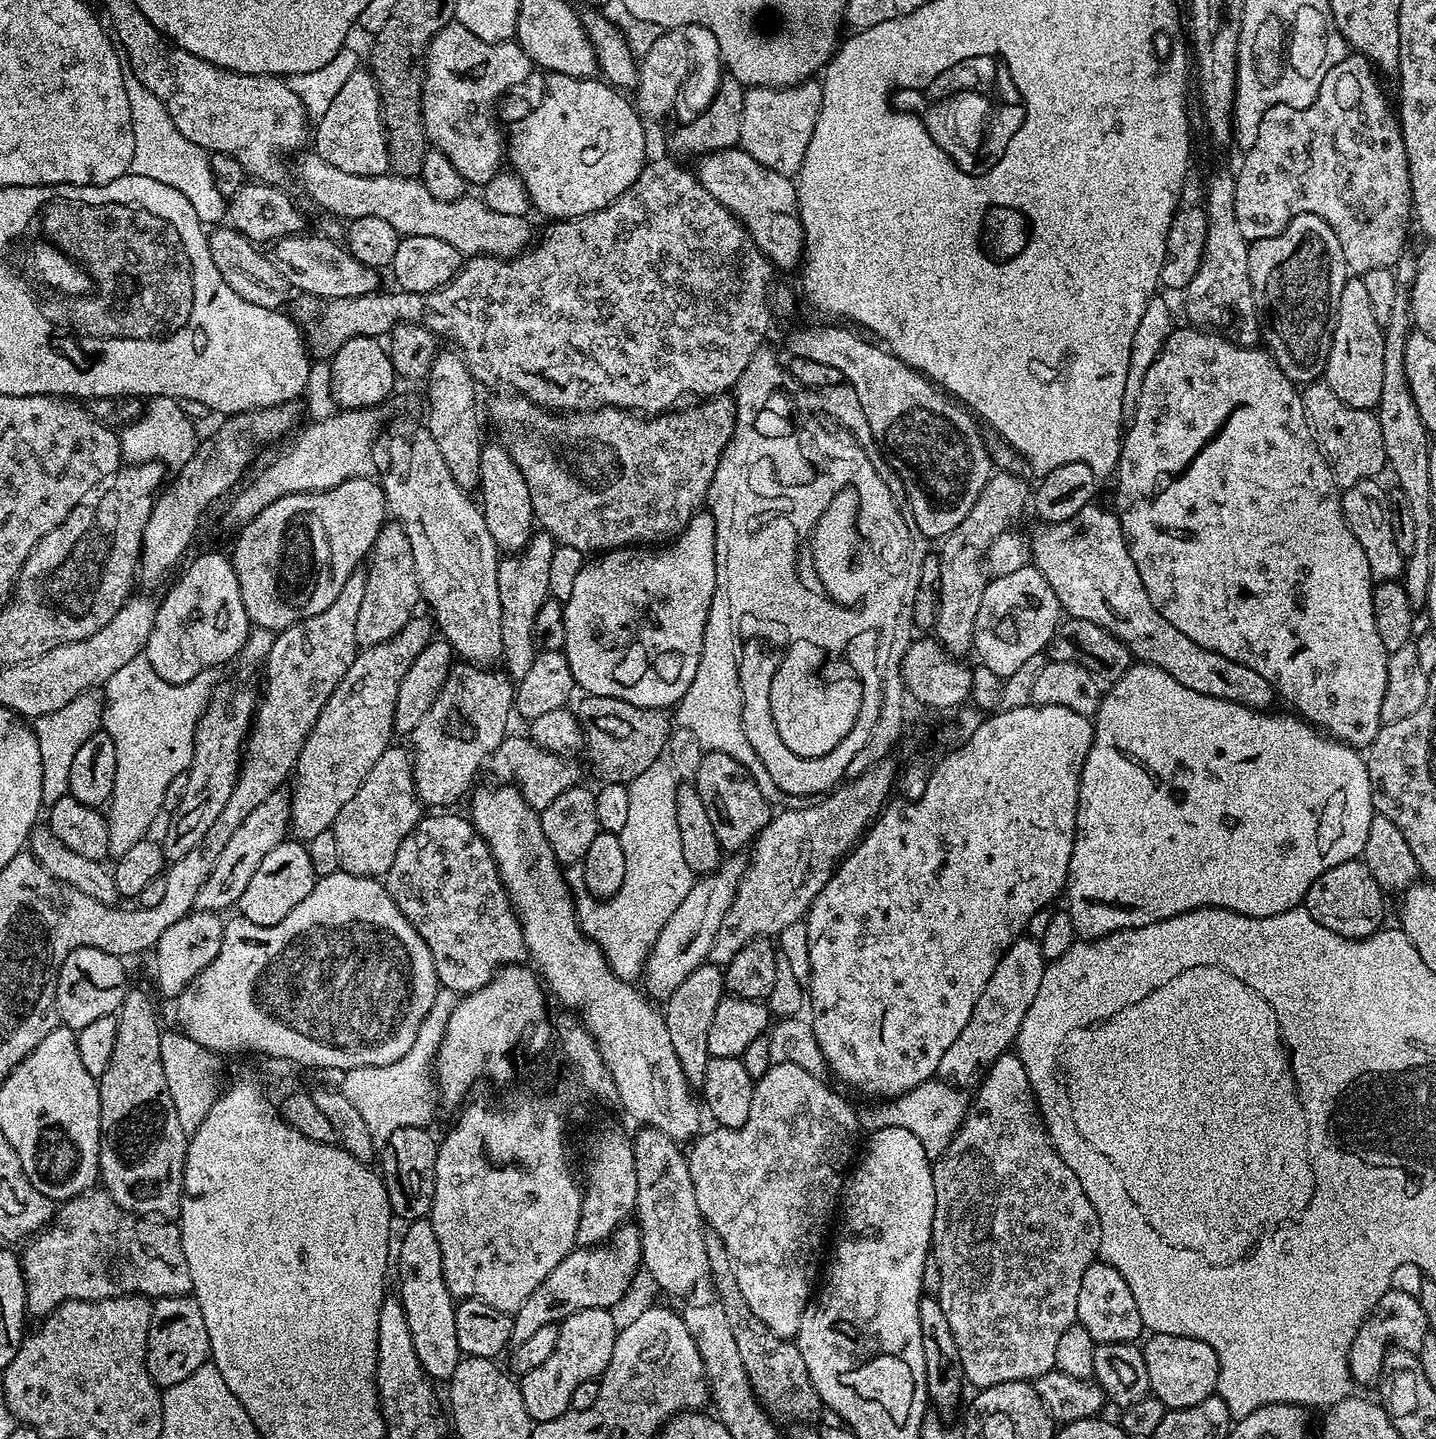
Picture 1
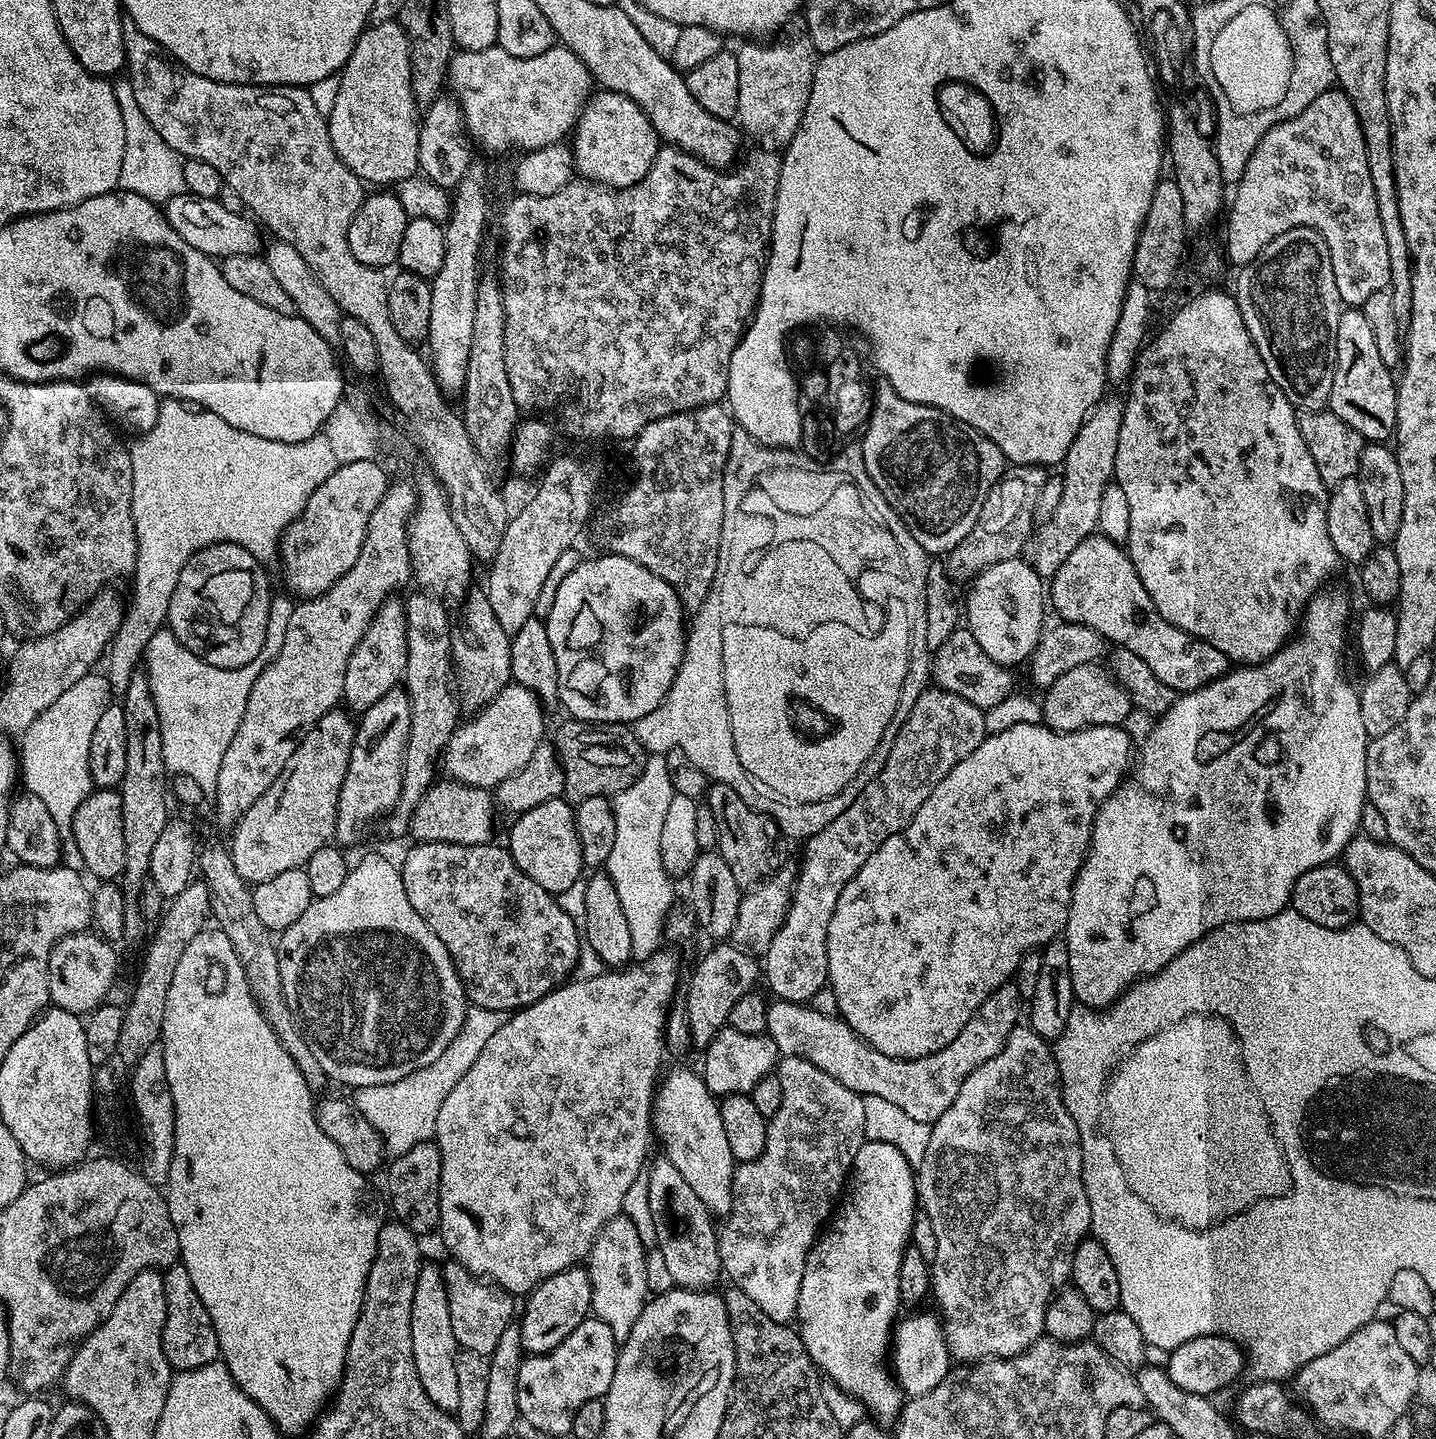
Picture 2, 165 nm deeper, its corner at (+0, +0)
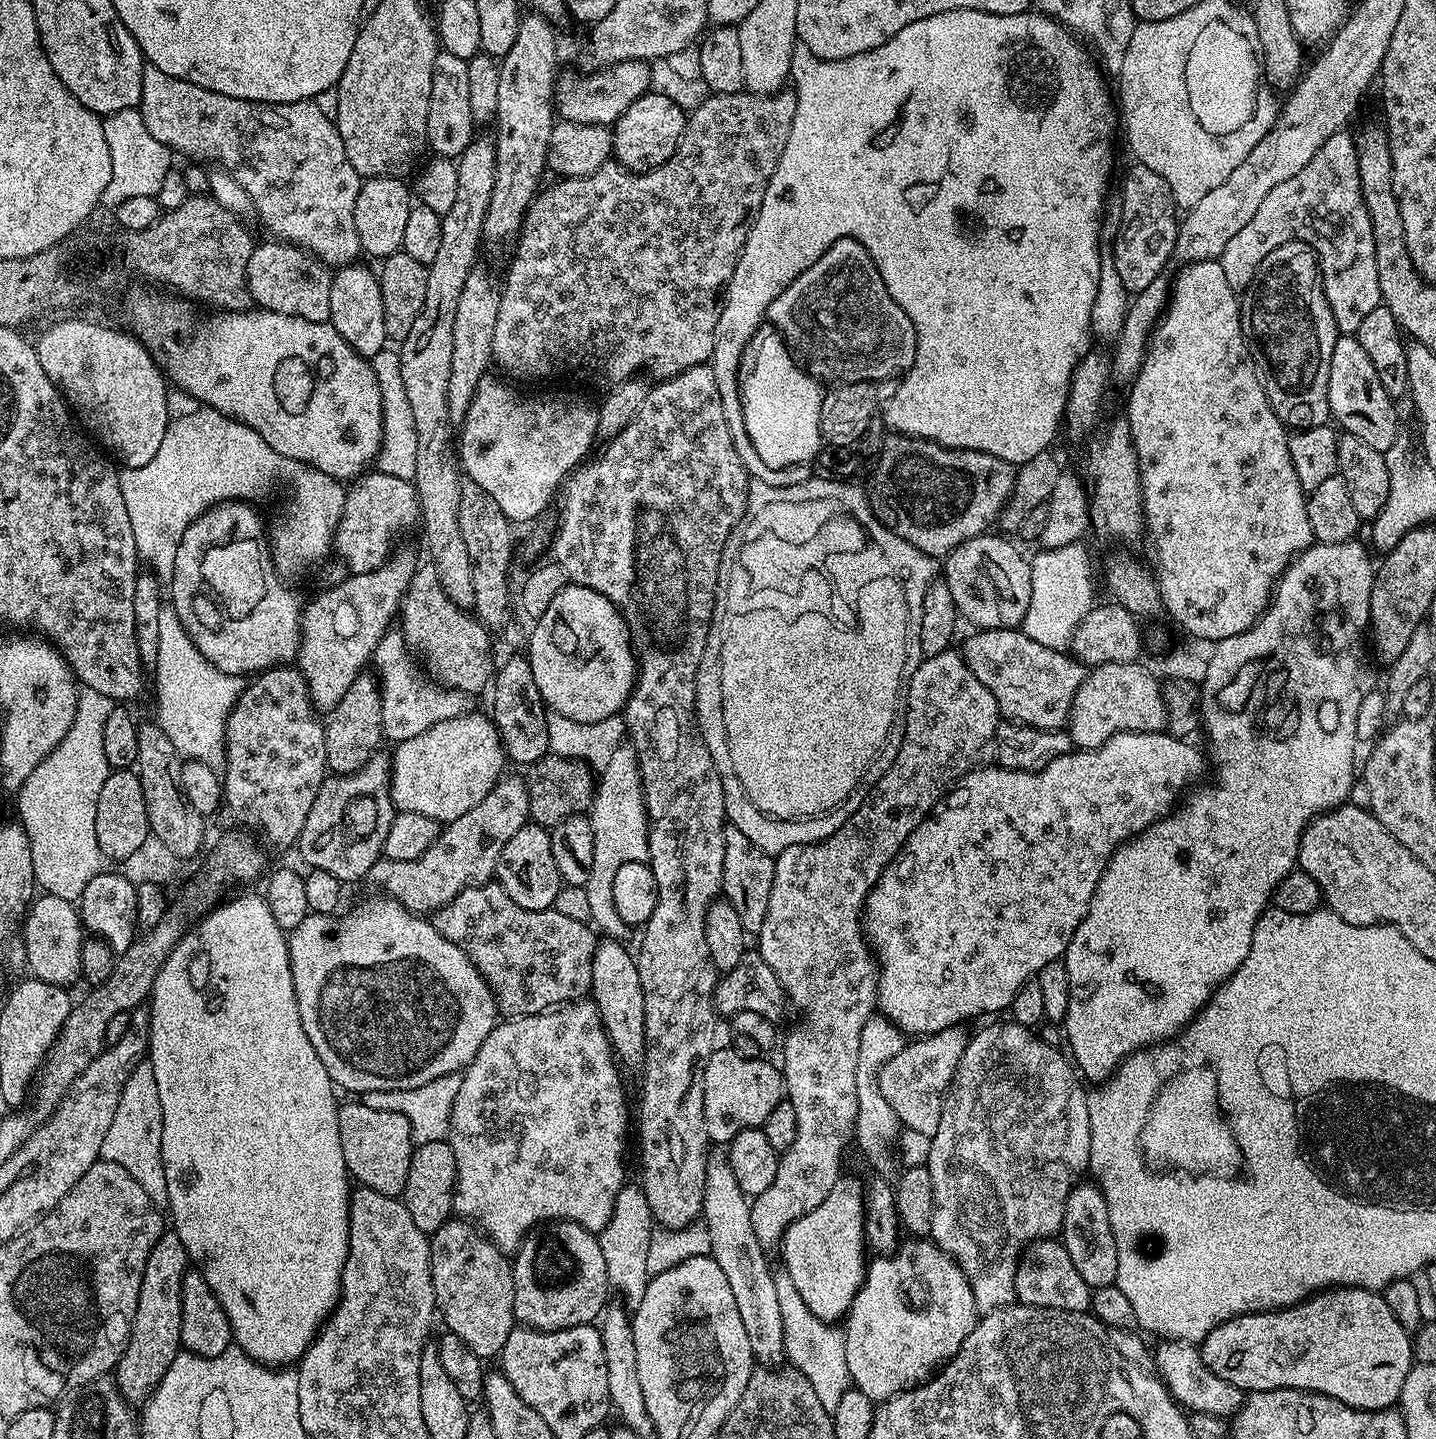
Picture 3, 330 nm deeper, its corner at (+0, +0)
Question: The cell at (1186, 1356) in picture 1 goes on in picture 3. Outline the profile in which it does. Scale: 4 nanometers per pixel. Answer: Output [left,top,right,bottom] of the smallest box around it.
[1198,1286,1413,1412]

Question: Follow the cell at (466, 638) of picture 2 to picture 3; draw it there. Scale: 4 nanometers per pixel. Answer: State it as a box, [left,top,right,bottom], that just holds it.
[398,135,496,609]

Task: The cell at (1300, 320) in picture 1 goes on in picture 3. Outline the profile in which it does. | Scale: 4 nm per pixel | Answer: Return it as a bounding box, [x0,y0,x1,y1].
[1240,242,1338,430]

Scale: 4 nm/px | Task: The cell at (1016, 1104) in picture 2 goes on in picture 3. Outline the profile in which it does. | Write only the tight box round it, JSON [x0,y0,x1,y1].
[926,1022,1090,1314]

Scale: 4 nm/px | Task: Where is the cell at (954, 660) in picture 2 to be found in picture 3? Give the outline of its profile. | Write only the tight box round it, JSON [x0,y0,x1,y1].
[960,628,1086,732]

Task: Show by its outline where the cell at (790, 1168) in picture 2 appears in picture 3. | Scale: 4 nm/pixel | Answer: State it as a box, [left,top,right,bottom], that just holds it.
[751,650,1002,1246]

